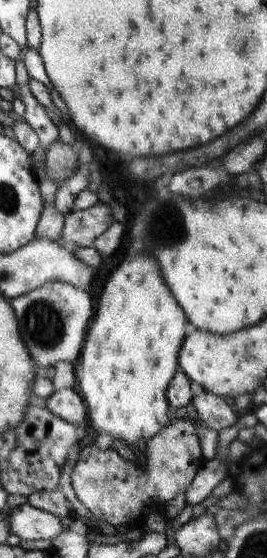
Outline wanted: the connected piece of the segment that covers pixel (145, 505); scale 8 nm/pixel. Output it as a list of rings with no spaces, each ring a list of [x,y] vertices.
[[[178,417],[176,423],[162,428],[143,445],[137,463],[120,456],[113,448],[102,451],[94,444],[84,447],[71,474],[78,501],[96,519],[118,530],[123,526],[143,528],[148,517],[164,515],[166,504],[192,483],[203,458],[196,430],[195,423]]]

